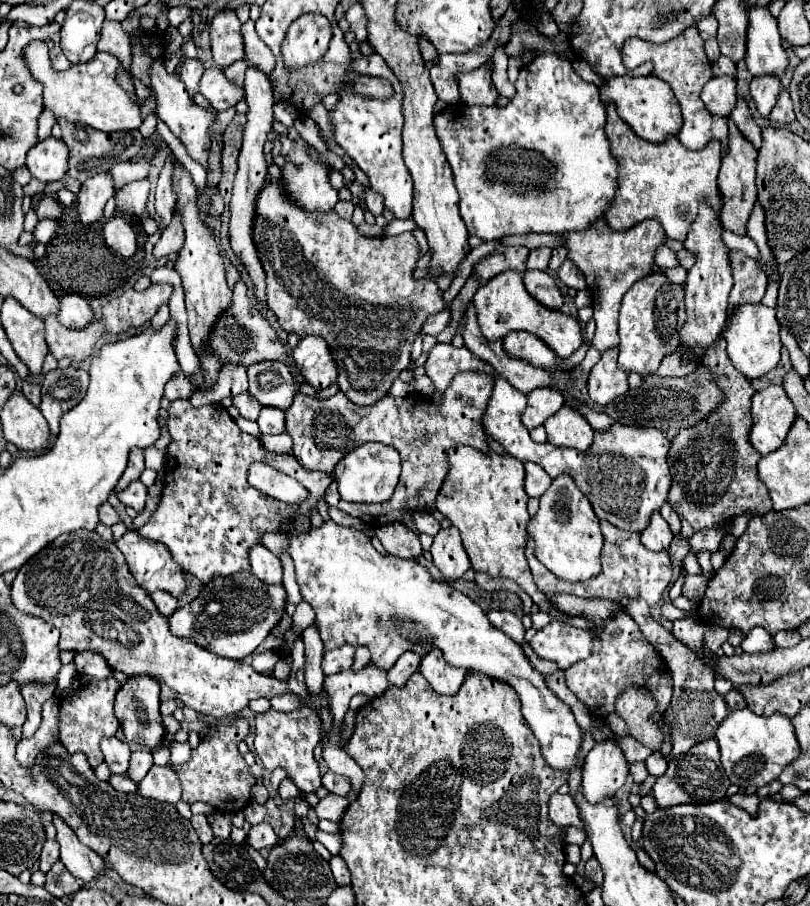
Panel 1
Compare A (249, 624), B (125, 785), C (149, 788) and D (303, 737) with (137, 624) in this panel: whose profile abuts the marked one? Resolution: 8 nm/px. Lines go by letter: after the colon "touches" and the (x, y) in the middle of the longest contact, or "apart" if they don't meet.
A: touches (200, 645)
B: apart
C: apart
D: touches (311, 708)

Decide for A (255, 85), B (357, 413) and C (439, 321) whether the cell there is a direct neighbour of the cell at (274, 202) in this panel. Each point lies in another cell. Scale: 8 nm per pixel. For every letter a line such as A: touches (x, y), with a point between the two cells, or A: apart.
A: touches (255, 244)
B: touches (359, 404)
C: touches (428, 316)

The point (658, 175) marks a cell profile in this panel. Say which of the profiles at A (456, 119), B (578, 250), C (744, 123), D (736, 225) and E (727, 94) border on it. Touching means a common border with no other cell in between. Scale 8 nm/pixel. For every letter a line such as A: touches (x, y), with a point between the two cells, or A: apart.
A: touches (614, 158)
B: touches (636, 225)
C: apart
D: touches (718, 185)
E: apart

